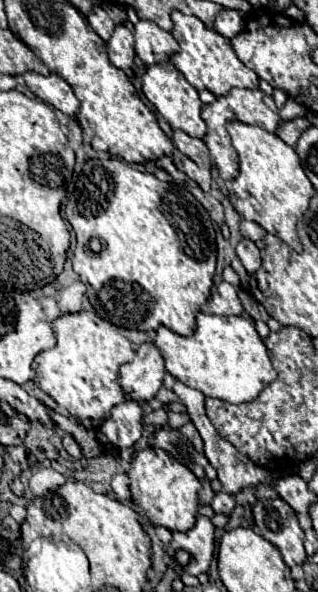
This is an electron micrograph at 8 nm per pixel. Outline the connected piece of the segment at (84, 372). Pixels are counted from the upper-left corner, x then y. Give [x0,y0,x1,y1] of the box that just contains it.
[32,311,134,421]

